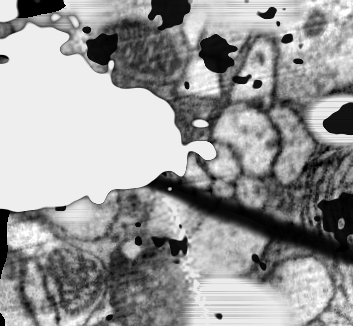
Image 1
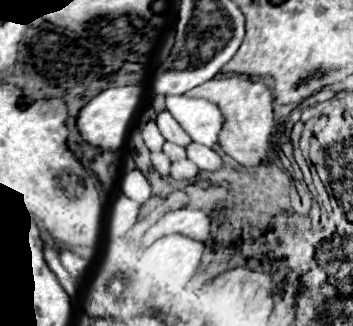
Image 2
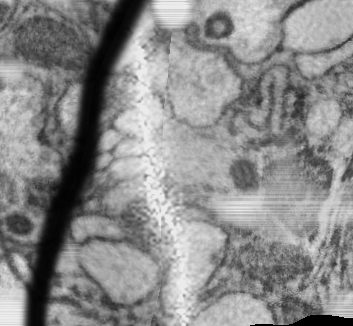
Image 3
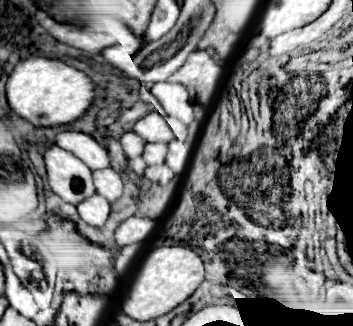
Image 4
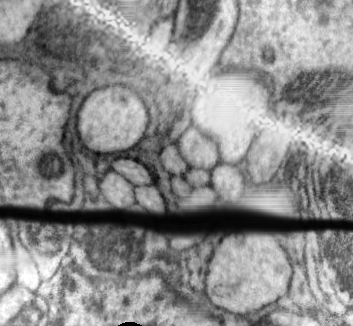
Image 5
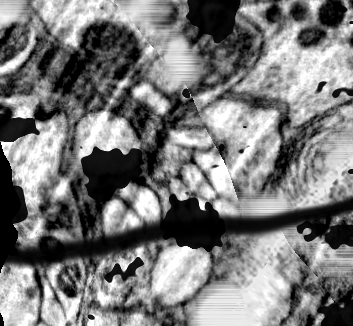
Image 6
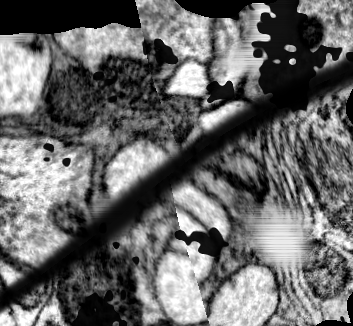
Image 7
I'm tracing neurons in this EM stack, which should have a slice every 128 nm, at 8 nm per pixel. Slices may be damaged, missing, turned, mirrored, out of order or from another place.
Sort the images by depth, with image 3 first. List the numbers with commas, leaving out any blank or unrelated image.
3, 4, 6, 2, 5, 7, 1

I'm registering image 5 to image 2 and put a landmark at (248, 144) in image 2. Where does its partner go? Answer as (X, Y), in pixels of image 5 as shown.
(263, 159)

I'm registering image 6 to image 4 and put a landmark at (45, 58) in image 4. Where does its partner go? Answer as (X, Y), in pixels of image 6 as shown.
(94, 104)

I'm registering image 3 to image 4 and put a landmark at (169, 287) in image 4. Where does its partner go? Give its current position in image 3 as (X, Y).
(204, 270)

